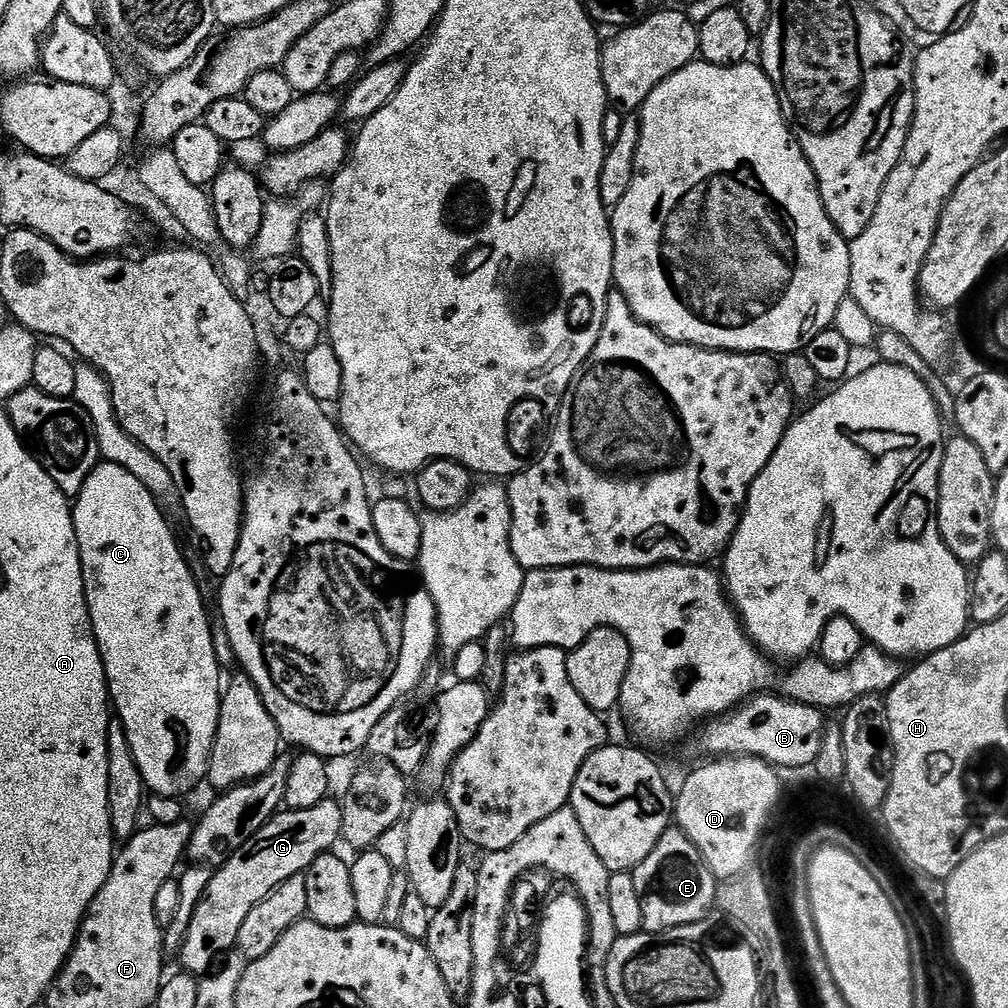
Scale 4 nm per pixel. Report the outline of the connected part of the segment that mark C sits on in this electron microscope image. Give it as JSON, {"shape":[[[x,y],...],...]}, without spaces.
{"shape":[[[101,462],[96,465],[94,471],[86,478],[80,495],[75,497],[72,509],[72,521],[76,527],[78,538],[78,550],[84,567],[84,589],[86,590],[86,602],[88,613],[92,619],[92,633],[96,636],[96,645],[100,651],[100,657],[106,670],[108,679],[108,695],[111,707],[115,715],[124,723],[126,738],[130,742],[130,750],[138,762],[138,770],[142,770],[142,778],[145,785],[155,795],[174,796],[184,798],[187,792],[192,792],[201,783],[205,783],[208,774],[208,759],[214,746],[214,738],[218,730],[218,718],[220,717],[220,698],[222,695],[222,670],[216,661],[214,654],[214,642],[212,641],[212,625],[210,612],[204,609],[204,600],[200,597],[201,585],[193,576],[189,561],[180,553],[180,544],[164,517],[165,509],[161,507],[155,496],[130,474],[130,470],[122,470],[122,466]]]}

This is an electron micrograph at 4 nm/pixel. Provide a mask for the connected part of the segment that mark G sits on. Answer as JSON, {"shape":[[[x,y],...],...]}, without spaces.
{"shape":[[[329,798],[318,802],[318,806],[310,806],[310,810],[281,810],[266,822],[266,826],[262,826],[262,830],[249,836],[248,841],[225,864],[221,864],[213,871],[210,886],[206,886],[206,894],[202,894],[202,898],[196,903],[194,918],[190,918],[190,930],[178,953],[179,967],[189,974],[204,974],[221,957],[233,951],[238,938],[238,929],[242,927],[242,921],[245,920],[246,914],[250,914],[252,907],[258,902],[262,902],[262,898],[266,898],[266,894],[270,894],[275,888],[282,886],[282,882],[286,882],[286,878],[294,878],[307,872],[309,866],[320,856],[331,853],[335,849],[332,847],[336,843],[338,845],[341,843],[340,831],[342,830],[343,813],[341,801]]]}

